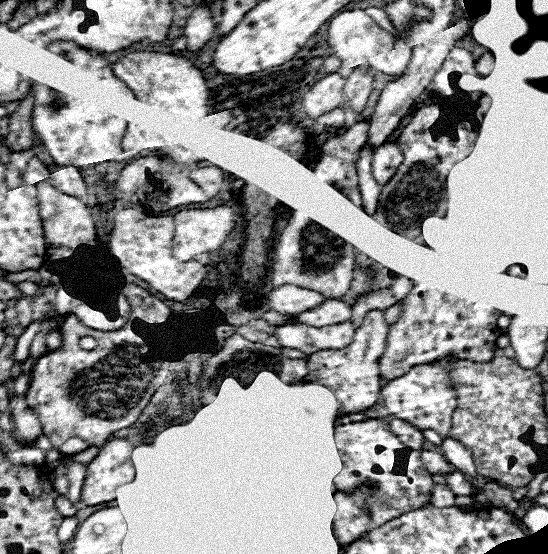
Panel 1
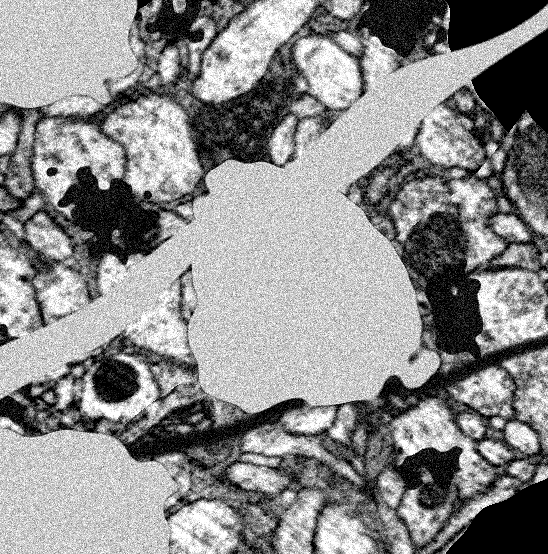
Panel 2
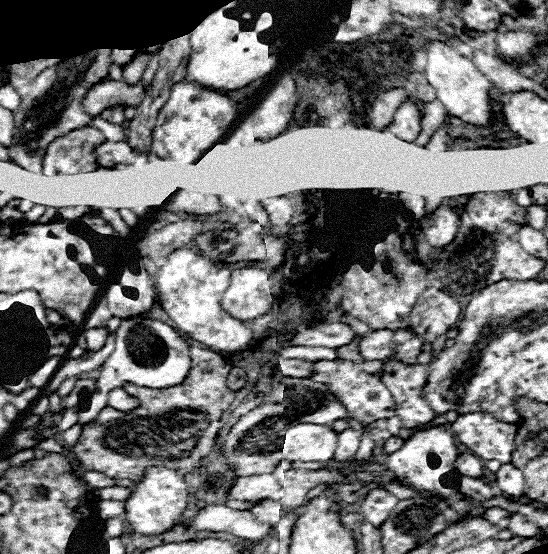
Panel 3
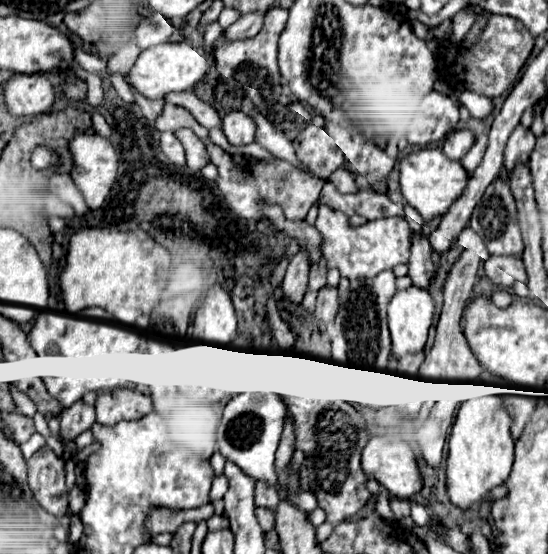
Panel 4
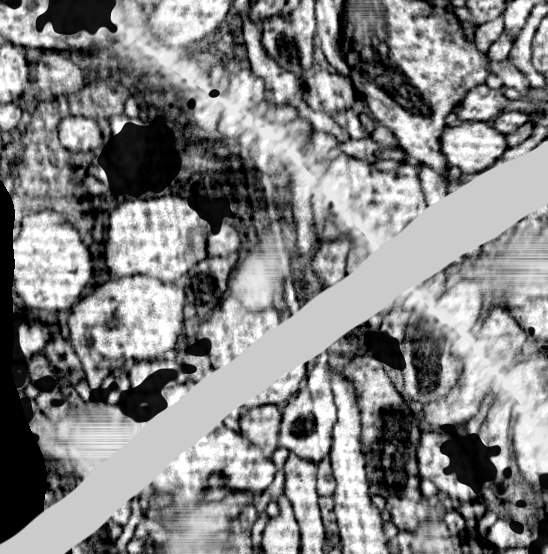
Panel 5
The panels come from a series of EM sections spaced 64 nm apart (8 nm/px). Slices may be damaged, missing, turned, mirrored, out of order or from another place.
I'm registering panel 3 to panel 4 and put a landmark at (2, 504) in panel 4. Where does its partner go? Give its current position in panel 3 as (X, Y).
(34, 114)

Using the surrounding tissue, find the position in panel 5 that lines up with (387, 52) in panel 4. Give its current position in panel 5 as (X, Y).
(437, 48)

